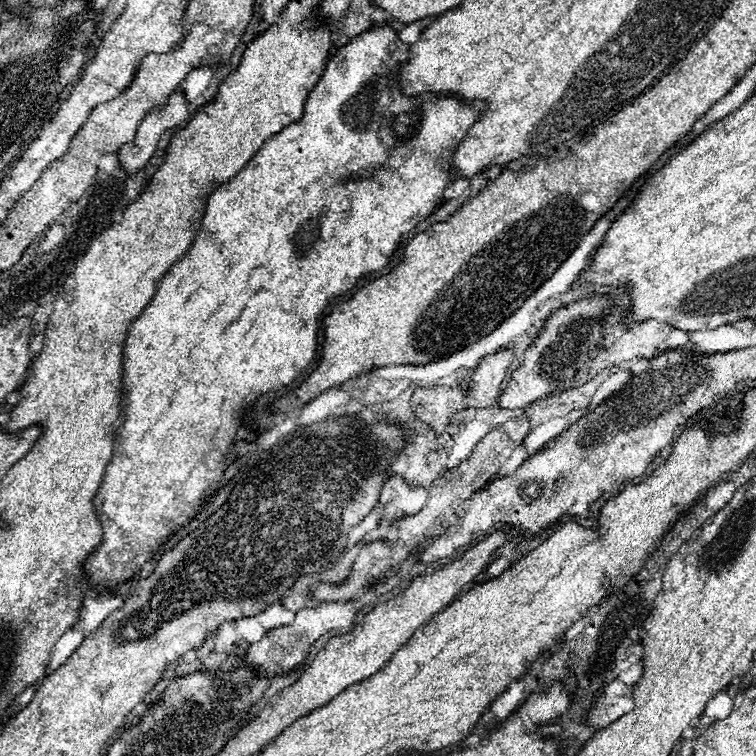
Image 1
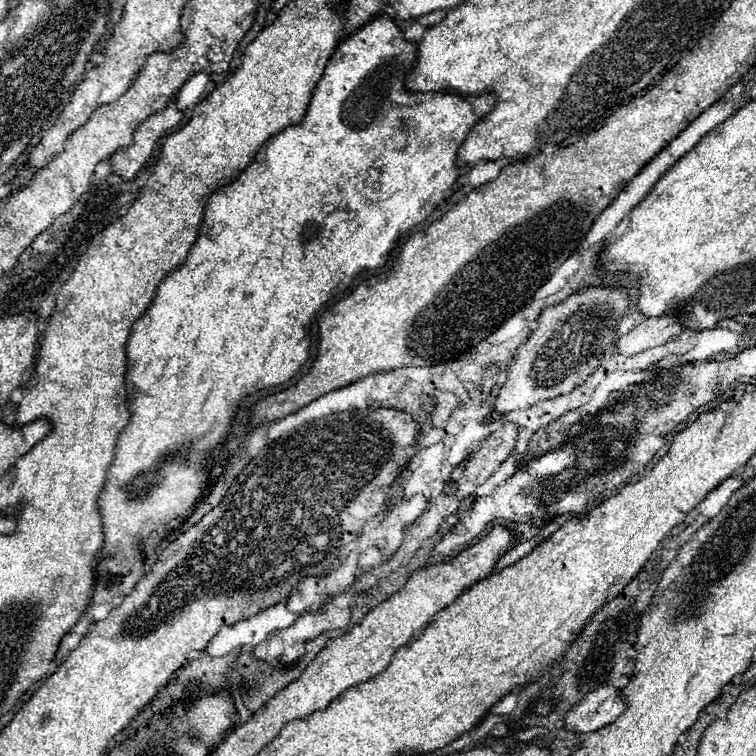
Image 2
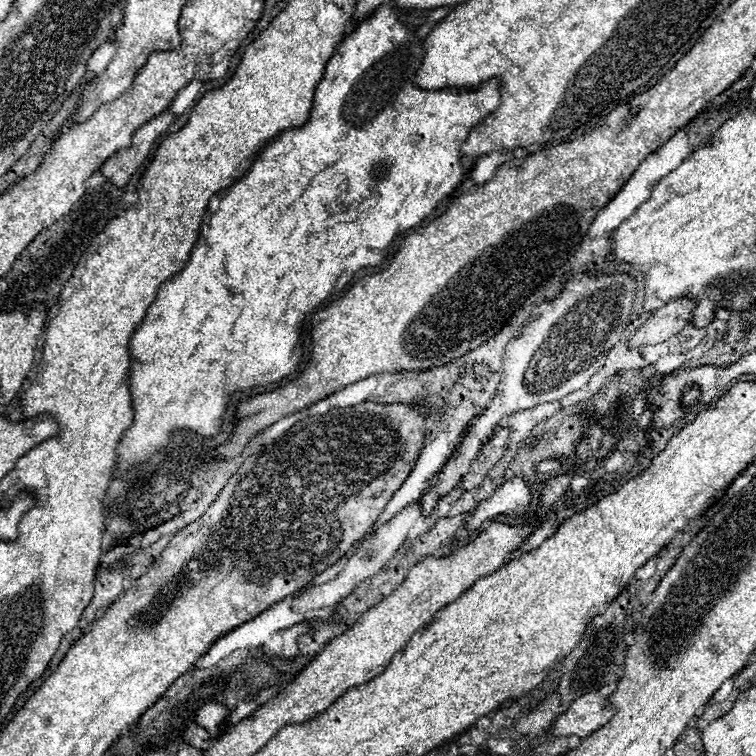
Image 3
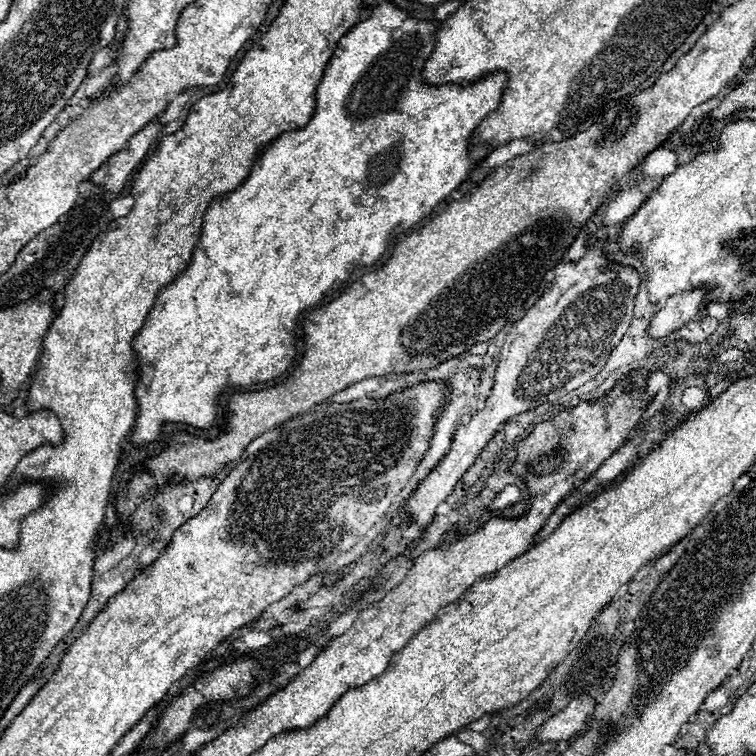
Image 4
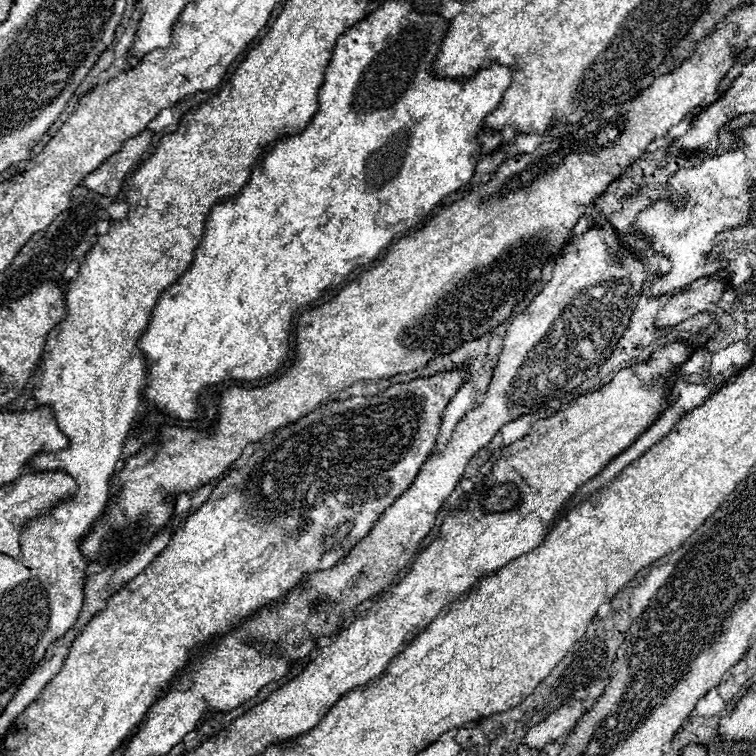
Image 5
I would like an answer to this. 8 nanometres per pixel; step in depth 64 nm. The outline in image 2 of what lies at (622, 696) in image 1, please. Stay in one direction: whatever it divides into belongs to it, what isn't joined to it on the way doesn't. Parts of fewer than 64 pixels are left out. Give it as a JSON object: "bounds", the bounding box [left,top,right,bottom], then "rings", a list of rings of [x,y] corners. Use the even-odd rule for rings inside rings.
{"bounds":[566,684,628,734],"rings":[[[606,684],[590,692],[566,714],[566,728],[582,734],[596,732],[614,722],[626,708],[628,704],[620,696],[620,688]]]}

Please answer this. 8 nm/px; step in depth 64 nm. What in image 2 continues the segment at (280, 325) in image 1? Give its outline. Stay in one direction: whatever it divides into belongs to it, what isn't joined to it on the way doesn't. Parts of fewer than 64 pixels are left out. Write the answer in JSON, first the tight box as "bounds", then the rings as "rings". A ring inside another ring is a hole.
{"bounds":[96,16,494,576],"rings":[[[378,16],[372,22],[368,22],[364,28],[360,28],[354,36],[344,40],[334,54],[328,60],[328,66],[324,70],[324,76],[316,84],[306,116],[298,126],[288,126],[276,136],[268,138],[250,166],[238,174],[238,178],[216,190],[204,208],[204,218],[200,224],[198,238],[192,244],[192,250],[188,252],[188,258],[178,266],[174,272],[170,272],[160,284],[158,292],[148,306],[148,310],[142,314],[140,320],[134,322],[132,334],[126,344],[126,392],[128,392],[128,412],[130,420],[128,426],[118,434],[116,440],[116,456],[106,470],[106,484],[102,492],[98,494],[98,508],[102,514],[102,524],[104,524],[104,546],[100,550],[102,558],[98,558],[96,572],[98,574],[112,574],[112,576],[126,576],[130,574],[132,566],[136,562],[142,562],[142,542],[152,534],[152,532],[166,532],[168,524],[172,520],[178,520],[180,516],[190,516],[196,502],[204,496],[208,490],[210,482],[210,468],[206,462],[210,460],[212,452],[224,444],[226,436],[230,434],[230,422],[234,420],[234,414],[238,412],[240,400],[248,398],[250,394],[262,390],[262,388],[272,388],[280,386],[292,376],[296,376],[302,368],[302,364],[310,358],[310,326],[312,318],[316,312],[338,292],[344,292],[356,274],[362,270],[374,270],[386,264],[398,236],[402,232],[408,232],[416,224],[424,222],[436,208],[438,204],[446,198],[446,194],[452,190],[456,184],[460,170],[456,166],[456,152],[460,144],[466,140],[470,128],[490,112],[494,106],[494,96],[456,96],[456,94],[446,94],[446,92],[406,92],[404,90],[404,76],[410,72],[412,64],[416,60],[416,44],[406,42],[402,38],[400,28],[388,18],[388,16]],[[144,474],[158,474],[158,484],[156,488],[148,488],[142,496],[134,496],[128,486],[132,484],[134,478],[144,476]]]}

